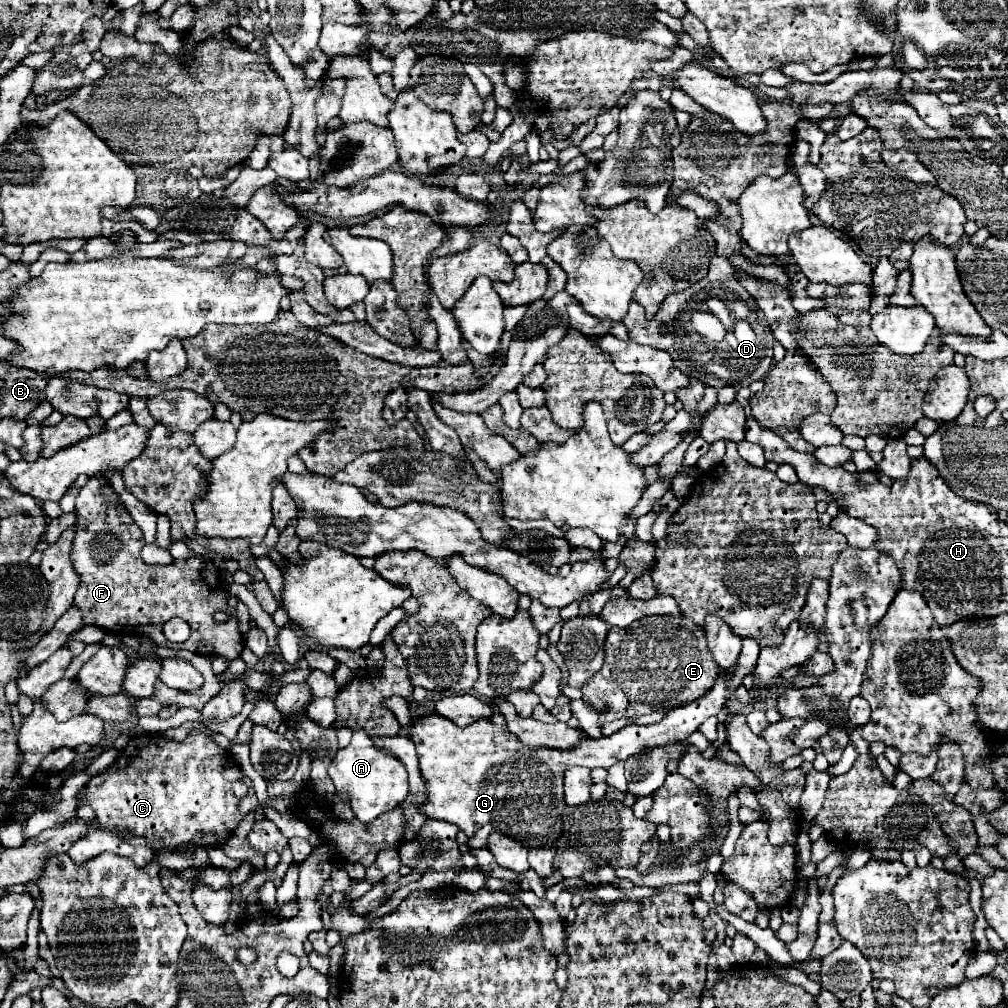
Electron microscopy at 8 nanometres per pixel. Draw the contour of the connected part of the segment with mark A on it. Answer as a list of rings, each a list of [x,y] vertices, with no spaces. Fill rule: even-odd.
[[[356,730],[352,742],[338,750],[328,774],[334,780],[340,800],[350,802],[350,808],[360,822],[372,822],[380,814],[394,810],[408,796],[408,774],[402,762],[382,750],[376,750],[366,730]]]

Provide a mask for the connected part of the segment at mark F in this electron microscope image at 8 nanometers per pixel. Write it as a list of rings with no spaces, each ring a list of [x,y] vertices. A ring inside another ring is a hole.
[[[102,470],[98,478],[86,480],[86,484],[80,488],[80,494],[76,498],[76,508],[74,508],[78,520],[76,520],[76,536],[72,540],[72,566],[80,576],[80,586],[74,596],[74,606],[82,610],[82,626],[98,626],[112,634],[134,630],[134,634],[152,638],[154,644],[158,646],[170,646],[174,650],[190,650],[190,646],[196,646],[196,650],[190,650],[190,652],[196,652],[200,656],[210,656],[210,658],[222,656],[226,660],[238,658],[242,652],[242,646],[240,646],[242,634],[238,630],[238,622],[214,620],[216,612],[228,612],[228,604],[226,604],[228,590],[224,586],[222,574],[216,570],[212,562],[204,560],[198,554],[188,554],[186,558],[174,560],[168,566],[148,566],[140,558],[136,558],[136,554],[140,554],[144,546],[142,530],[138,530],[136,522],[132,520],[132,516],[128,514],[126,506],[120,500],[114,500],[114,498],[106,500],[102,496],[102,488],[110,484],[104,472],[106,470]],[[174,616],[180,616],[190,624],[192,634],[184,644],[170,644],[164,640],[162,626]]]

